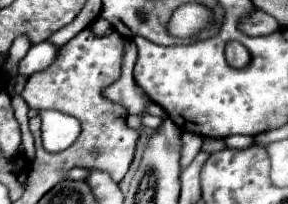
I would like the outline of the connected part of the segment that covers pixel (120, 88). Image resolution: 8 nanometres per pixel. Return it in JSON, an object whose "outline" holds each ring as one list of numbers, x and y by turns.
{"outline":[[126,39,124,41,124,57,122,57,122,75,116,81,116,85,106,89,106,95,112,101,118,101,120,105,124,105,132,115,144,113,150,105,150,97,136,85,134,77,132,77,132,69,136,63,136,45]]}

